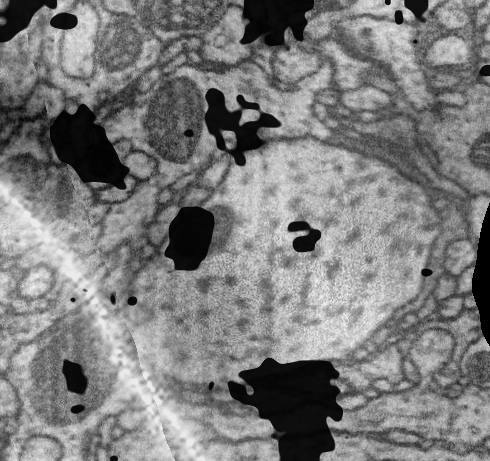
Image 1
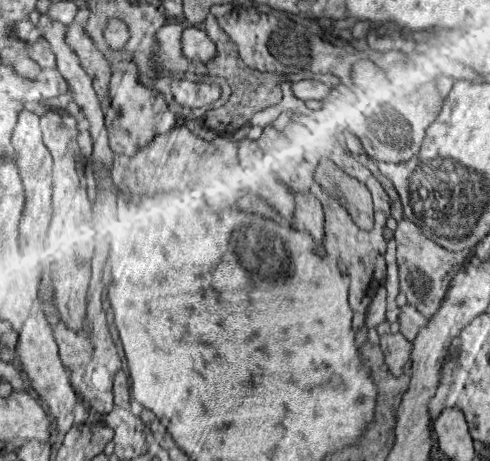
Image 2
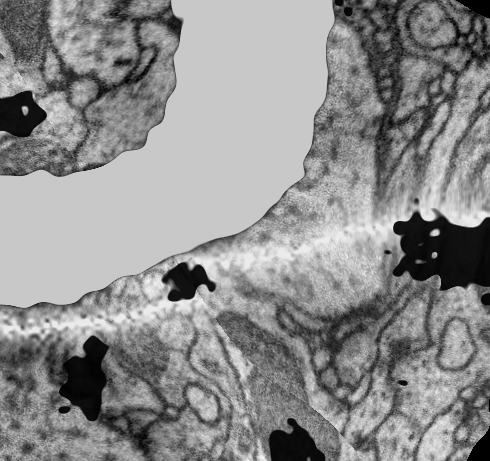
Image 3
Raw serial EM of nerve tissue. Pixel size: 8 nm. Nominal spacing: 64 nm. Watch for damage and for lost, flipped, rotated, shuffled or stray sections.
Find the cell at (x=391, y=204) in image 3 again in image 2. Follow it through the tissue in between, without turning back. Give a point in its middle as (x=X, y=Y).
(x=70, y=288)

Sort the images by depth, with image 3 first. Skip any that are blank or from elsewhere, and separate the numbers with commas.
3, 1, 2

